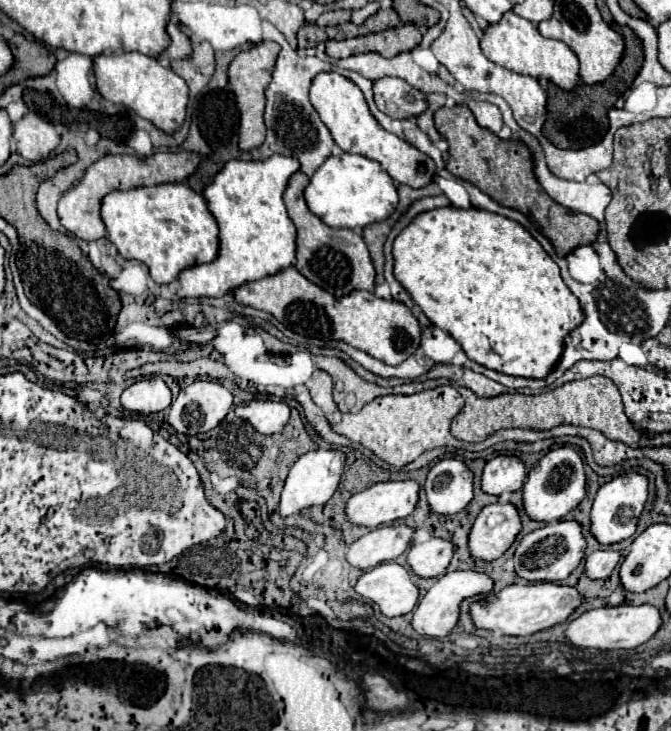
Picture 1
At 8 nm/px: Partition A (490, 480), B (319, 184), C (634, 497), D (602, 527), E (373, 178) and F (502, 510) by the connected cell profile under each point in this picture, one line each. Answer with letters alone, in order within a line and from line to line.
A
B E
C D
F

